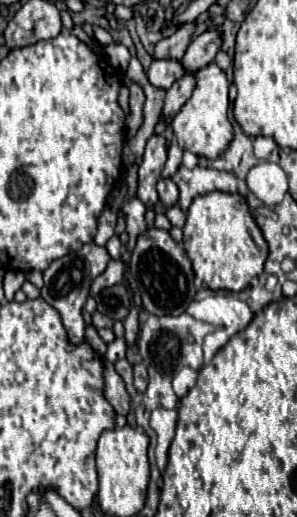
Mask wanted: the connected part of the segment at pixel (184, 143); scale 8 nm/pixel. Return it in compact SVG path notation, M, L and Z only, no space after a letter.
M209 63L199 71L193 95L173 117L173 135L177 137L179 147L199 157L217 159L233 139L233 127L227 119L227 111L229 111L229 81L215 63Z

